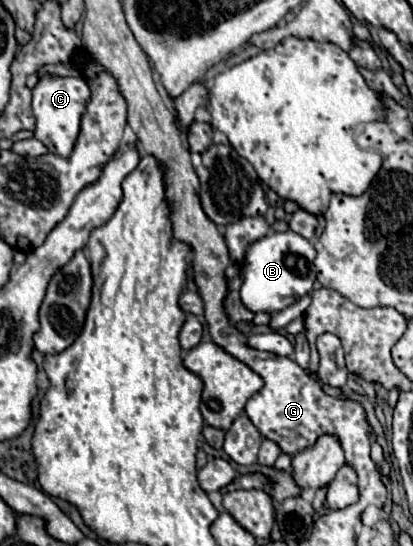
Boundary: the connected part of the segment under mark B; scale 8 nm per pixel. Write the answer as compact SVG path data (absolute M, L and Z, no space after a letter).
M287 230L287 232L273 232L265 238L249 244L243 268L241 268L241 302L251 312L265 312L275 314L285 310L287 306L295 304L301 296L313 290L315 280L315 260L317 252L309 240L303 236Z

